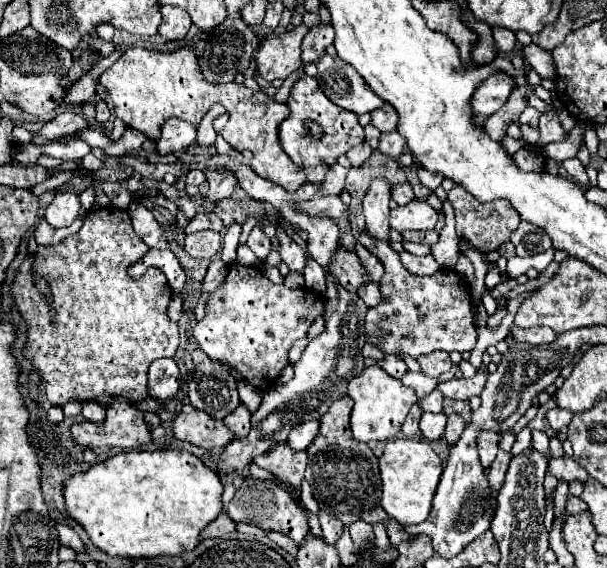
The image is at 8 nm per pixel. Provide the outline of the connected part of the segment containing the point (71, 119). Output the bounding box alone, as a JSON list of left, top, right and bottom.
[39,111,87,139]

